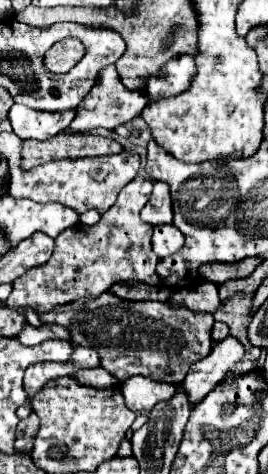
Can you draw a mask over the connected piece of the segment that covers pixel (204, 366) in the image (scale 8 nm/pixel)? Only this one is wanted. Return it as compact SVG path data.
M228 336L220 344L216 344L206 358L192 364L184 378L184 388L192 404L196 404L196 400L202 400L202 396L208 394L218 384L218 380L224 380L230 368L240 362L244 354L244 344L238 338Z

